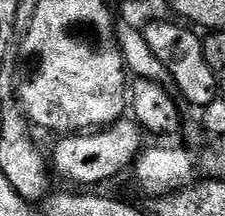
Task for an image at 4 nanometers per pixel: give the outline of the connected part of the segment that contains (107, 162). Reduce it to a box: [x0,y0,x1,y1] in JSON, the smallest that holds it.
[51,121,142,183]

